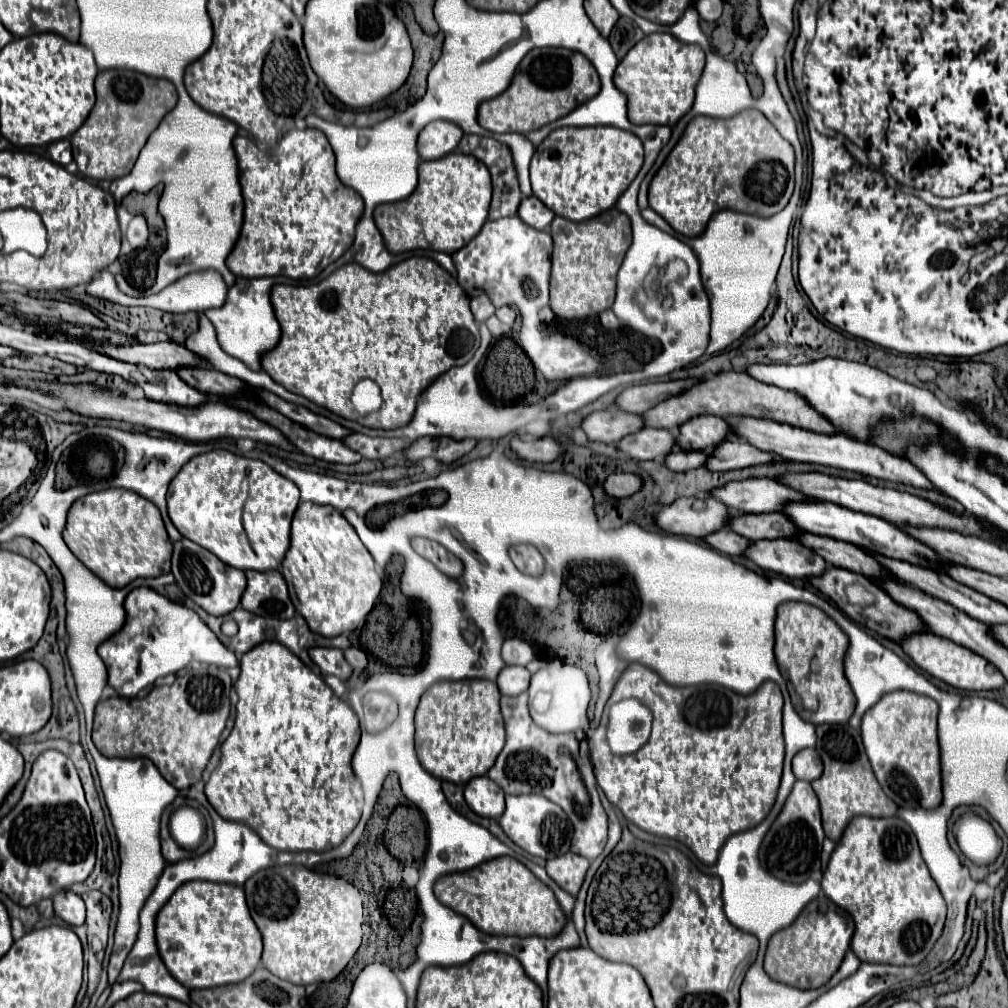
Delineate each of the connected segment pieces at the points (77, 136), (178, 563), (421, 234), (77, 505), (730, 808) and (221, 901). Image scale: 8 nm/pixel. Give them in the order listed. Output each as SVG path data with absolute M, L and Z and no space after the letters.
M128 69L100 71L96 77L96 105L86 123L70 137L78 171L88 179L108 181L130 173L146 139L176 105L176 99L176 89L166 79L154 79Z
M180 539L174 543L172 575L176 579L176 585L182 589L182 593L188 599L192 599L198 607L206 609L210 615L216 615L216 617L228 615L232 609L236 609L240 605L240 597L246 587L244 571L222 563L214 553L196 545L190 539Z
M452 151L434 161L422 161L418 167L418 189L408 199L382 203L374 211L376 227L380 229L390 253L412 249L434 249L454 253L464 247L486 221L492 197L490 173L482 161Z
M104 489L96 493L88 493L76 499L68 511L68 523L64 527L64 541L68 549L106 585L110 587L124 587L138 577L158 577L170 571L170 555L172 555L172 541L164 529L164 521L160 511L148 499L126 491L126 489Z
M630 663L626 667L626 671L622 673L622 679L618 679L608 703L616 703L616 701L622 701L622 699L638 699L640 703L644 703L652 715L654 715L654 735L650 735L648 743L634 755L612 755L610 749L608 749L608 743L606 743L606 717L600 721L598 727L594 729L588 729L586 733L586 739L588 739L588 745L590 745L590 761L592 761L592 767L594 767L594 775L596 775L596 781L598 785L602 787L606 799L622 811L622 815L634 823L636 827L652 833L652 835L658 835L658 837L670 837L670 839L676 839L684 845L688 845L694 855L706 863L706 865L712 865L718 857L718 851L720 847L724 845L724 841L734 835L734 833L740 833L744 829L752 829L756 827L766 815L768 811L772 809L774 805L774 799L776 799L776 791L778 791L778 785L780 785L780 777L782 777L782 761L784 761L784 741L782 741L782 693L778 689L778 685L774 681L764 681L752 695L738 695L722 685L692 685L692 687L672 687L672 685L666 685L654 671L650 671L648 667L642 667L640 663Z
M188 881L174 891L174 895L166 901L166 905L160 909L160 915L156 917L156 945L166 969L188 989L240 983L260 965L262 953L262 937L250 917L244 889L230 883L212 881Z

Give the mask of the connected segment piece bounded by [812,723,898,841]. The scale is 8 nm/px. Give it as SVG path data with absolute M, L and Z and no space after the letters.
M838 723L838 725L818 725L816 735L818 735L816 751L822 757L824 773L816 781L812 781L812 787L820 799L820 813L826 837L838 841L842 837L844 827L856 815L894 817L898 805L876 783L876 777L872 773L872 767L860 741L860 731L850 727L848 723Z

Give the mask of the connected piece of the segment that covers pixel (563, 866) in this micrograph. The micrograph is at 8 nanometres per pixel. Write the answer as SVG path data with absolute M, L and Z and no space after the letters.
M566 853L566 855L546 861L546 871L548 871L550 879L554 879L568 895L576 897L576 893L580 891L580 885L584 881L584 875L588 871L588 865L590 865L588 859L584 859L576 853Z

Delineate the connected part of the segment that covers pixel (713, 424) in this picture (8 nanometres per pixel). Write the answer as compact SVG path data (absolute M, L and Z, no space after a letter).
M698 415L694 419L688 419L682 425L676 437L676 445L686 451L712 449L718 443L722 443L728 433L730 433L730 427L722 417Z

